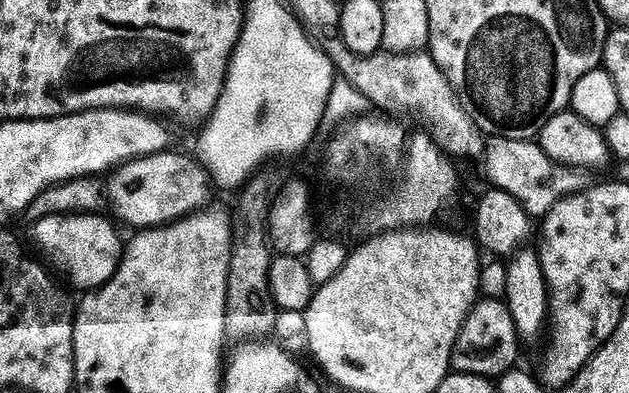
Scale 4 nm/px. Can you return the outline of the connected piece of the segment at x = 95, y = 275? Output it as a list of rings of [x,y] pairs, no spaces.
[[[100,214],[95,215],[52,215],[46,219],[38,219],[32,224],[33,239],[45,250],[44,258],[50,264],[54,263],[63,274],[69,275],[69,279],[77,287],[82,287],[82,292],[88,293],[102,287],[117,272],[121,265],[123,254],[123,239],[117,236],[117,231],[108,223],[101,219]]]

